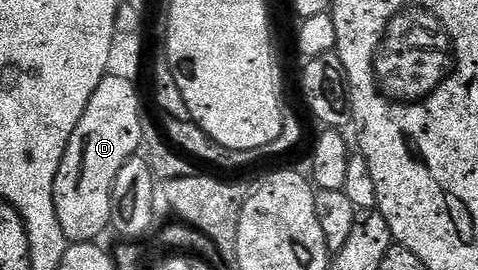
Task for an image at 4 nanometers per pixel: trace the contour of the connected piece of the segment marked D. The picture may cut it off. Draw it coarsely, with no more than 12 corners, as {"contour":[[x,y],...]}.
{"contour":[[132,78],[99,81],[55,173],[74,243],[110,230],[119,169],[142,150]]}

